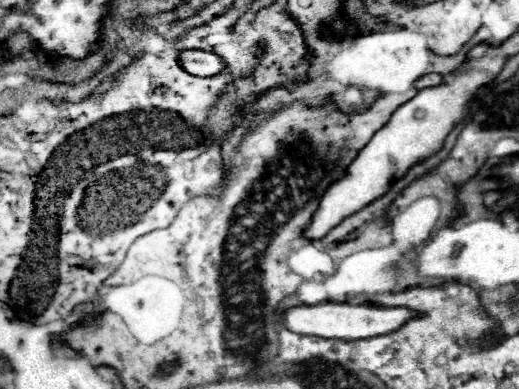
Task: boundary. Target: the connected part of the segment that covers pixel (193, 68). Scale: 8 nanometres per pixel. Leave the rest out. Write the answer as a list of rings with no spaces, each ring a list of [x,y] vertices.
[[[184,50],[178,60],[180,66],[194,76],[214,76],[224,68],[224,62],[216,54],[204,50]]]

